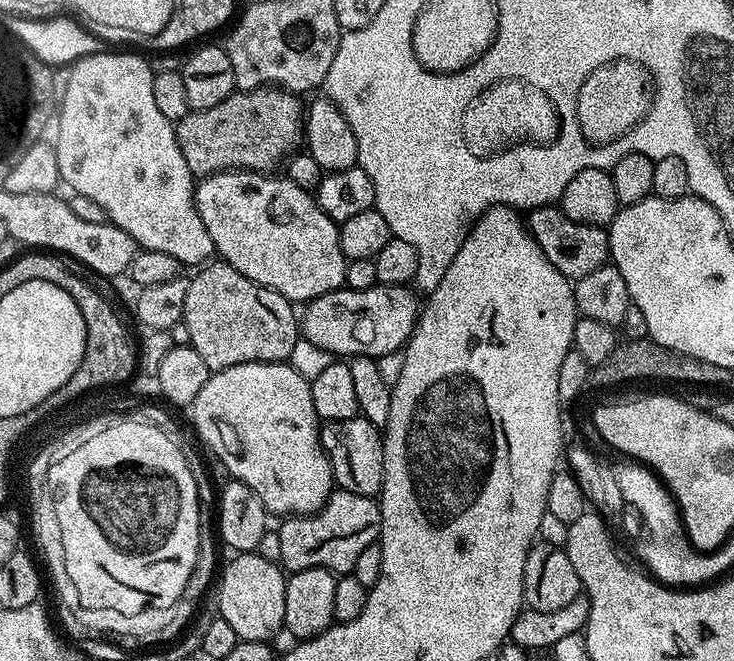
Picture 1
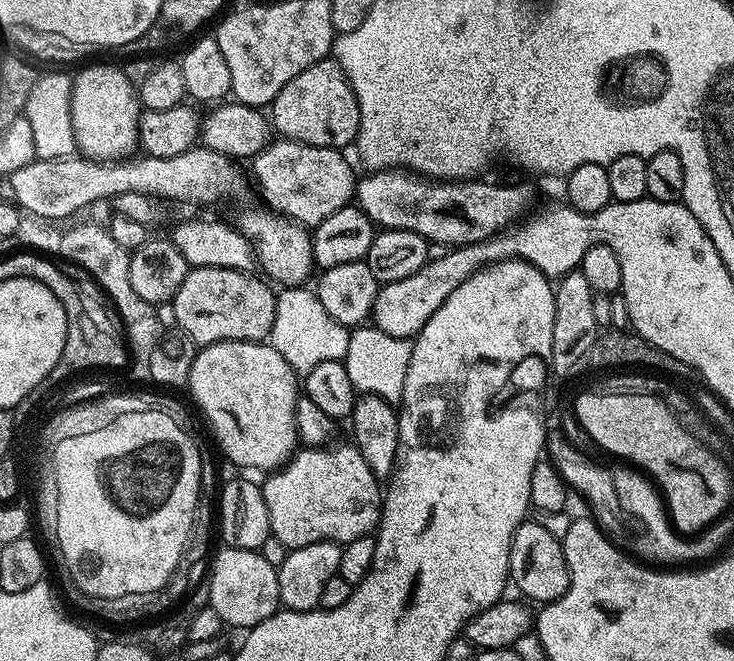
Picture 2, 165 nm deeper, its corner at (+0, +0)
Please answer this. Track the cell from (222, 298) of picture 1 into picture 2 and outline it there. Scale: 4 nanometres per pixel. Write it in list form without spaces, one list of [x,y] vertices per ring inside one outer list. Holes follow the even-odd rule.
[[[192,268],[171,299],[179,331],[198,346],[227,340],[255,344],[267,341],[272,334],[276,313],[276,292],[267,286],[259,275],[252,272],[229,268]]]

